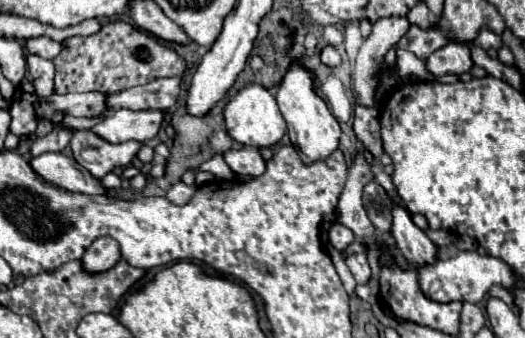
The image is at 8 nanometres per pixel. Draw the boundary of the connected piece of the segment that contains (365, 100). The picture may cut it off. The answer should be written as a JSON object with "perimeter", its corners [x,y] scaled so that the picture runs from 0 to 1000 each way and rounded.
{"perimeter":[[[735,50],[712,68],[674,192],[674,269],[682,311],[712,317],[712,275],[724,240],[720,210],[731,198],[731,163],[762,121],[766,104],[773,104],[777,80],[781,68],[773,50]]]}

